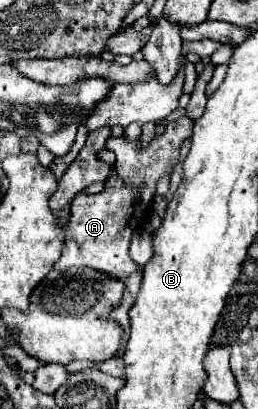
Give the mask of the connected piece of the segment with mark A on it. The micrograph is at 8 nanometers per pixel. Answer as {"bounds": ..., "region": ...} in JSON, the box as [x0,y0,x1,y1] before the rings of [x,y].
{"bounds":[55,116,193,358],"region":[[[181,116],[179,120],[169,122],[165,126],[163,134],[153,134],[149,146],[141,146],[139,140],[127,140],[125,136],[109,138],[105,148],[109,148],[111,152],[117,154],[117,162],[115,162],[113,172],[105,180],[105,190],[95,196],[81,192],[71,202],[71,222],[67,228],[67,240],[65,240],[63,254],[61,254],[59,262],[55,264],[55,268],[63,270],[63,268],[71,268],[71,266],[89,266],[89,268],[101,270],[101,272],[109,274],[111,278],[117,278],[119,282],[125,284],[123,300],[117,308],[113,308],[115,320],[123,326],[121,348],[117,350],[115,358],[123,356],[123,350],[125,350],[125,344],[129,338],[127,312],[137,298],[137,290],[139,290],[141,278],[143,278],[141,266],[137,266],[129,256],[131,236],[133,236],[135,226],[139,226],[139,222],[147,214],[147,208],[155,196],[157,182],[163,176],[171,176],[171,172],[175,170],[175,166],[179,162],[179,154],[181,154],[181,144],[185,142],[185,138],[191,136],[191,126],[193,126],[193,120],[187,116]]]}

